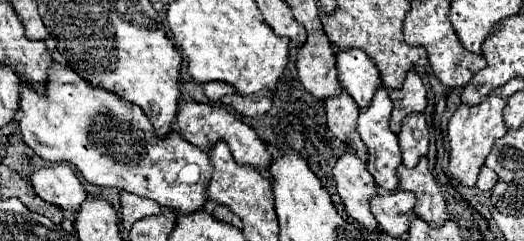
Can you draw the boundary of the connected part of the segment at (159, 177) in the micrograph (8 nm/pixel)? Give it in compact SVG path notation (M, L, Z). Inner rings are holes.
M59 61L51 63L47 73L47 83L43 87L45 87L45 93L39 93L27 81L21 81L21 87L19 87L21 103L17 113L23 141L39 157L51 163L57 163L57 161L71 163L91 185L117 187L121 191L129 191L139 197L153 199L163 207L179 209L183 213L197 211L207 203L205 191L213 171L209 157L205 151L187 143L177 131L171 131L165 137L157 137L157 133L153 133L155 129L151 121L147 119L143 109L139 109L139 105L123 101L115 93L107 93L107 89L97 89L95 85L87 85L83 77L79 77L71 67L61 65Z

